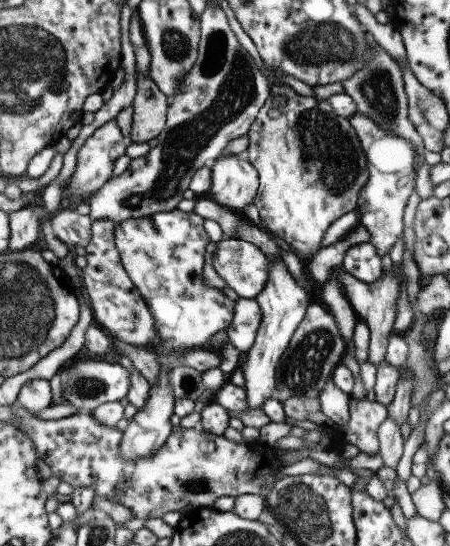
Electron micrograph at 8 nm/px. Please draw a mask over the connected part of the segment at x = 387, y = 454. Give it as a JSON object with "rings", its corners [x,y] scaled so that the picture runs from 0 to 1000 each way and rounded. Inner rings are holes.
{"rings":[[[867,762],[836,786],[836,797],[842,808],[842,835],[849,839],[856,855],[880,857],[893,833],[893,799],[889,797],[887,778]]]}

